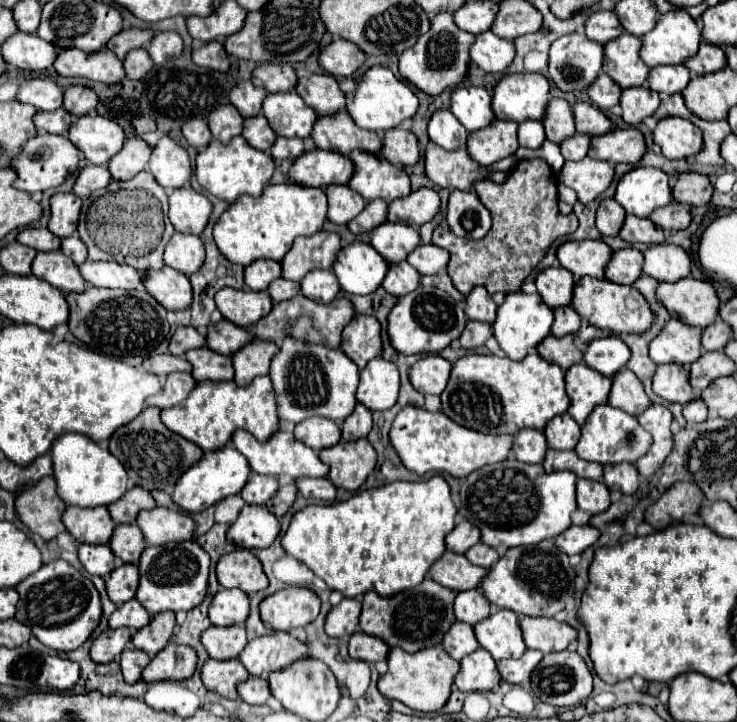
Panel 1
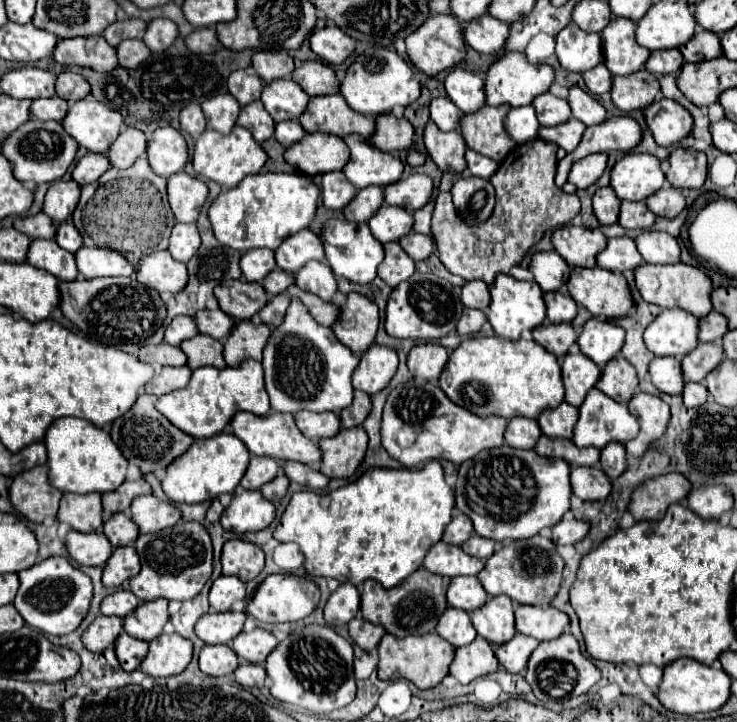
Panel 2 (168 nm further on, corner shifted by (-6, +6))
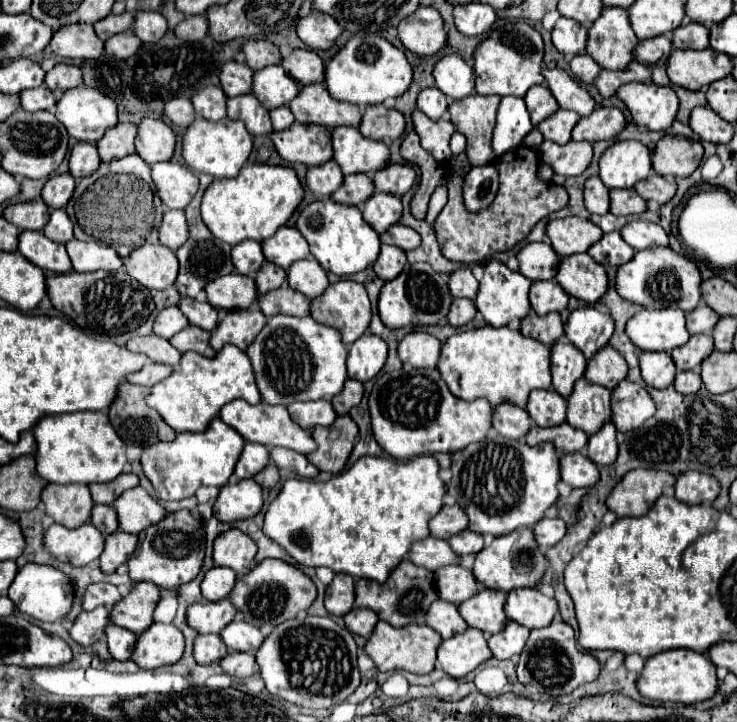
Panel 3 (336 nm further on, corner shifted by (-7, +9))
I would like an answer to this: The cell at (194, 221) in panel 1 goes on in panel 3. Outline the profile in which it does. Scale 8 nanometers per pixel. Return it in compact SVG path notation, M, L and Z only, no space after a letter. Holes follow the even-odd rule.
M178 162L154 164L152 178L164 206L172 210L184 210L198 192L198 176Z

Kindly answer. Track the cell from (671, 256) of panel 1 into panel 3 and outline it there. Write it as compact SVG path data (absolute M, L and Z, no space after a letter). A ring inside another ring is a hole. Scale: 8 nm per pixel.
M634 220L628 222L622 228L622 238L634 248L634 250L646 250L646 248L656 248L656 246L670 246L668 234L664 232L662 226L646 220Z

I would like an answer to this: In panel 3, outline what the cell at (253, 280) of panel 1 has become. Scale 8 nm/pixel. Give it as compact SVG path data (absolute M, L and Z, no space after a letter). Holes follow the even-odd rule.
M244 240L244 244L238 244L232 248L232 260L240 274L244 276L256 276L256 272L266 262L262 246L256 244L256 240Z

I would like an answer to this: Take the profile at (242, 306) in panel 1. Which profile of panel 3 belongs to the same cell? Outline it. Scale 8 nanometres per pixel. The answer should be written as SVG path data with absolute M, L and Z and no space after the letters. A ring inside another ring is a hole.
M228 274L212 280L206 286L208 302L214 308L224 310L244 310L250 308L252 302L258 298L256 280L242 274Z

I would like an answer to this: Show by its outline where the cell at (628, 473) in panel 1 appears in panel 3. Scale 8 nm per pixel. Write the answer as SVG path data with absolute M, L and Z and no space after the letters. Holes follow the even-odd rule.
M612 422L604 424L600 432L590 436L588 440L588 458L598 466L614 464L618 458L618 444L616 444L616 428Z

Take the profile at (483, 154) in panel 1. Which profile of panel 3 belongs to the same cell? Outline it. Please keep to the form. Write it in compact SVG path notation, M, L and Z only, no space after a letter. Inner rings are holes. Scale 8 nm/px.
M472 94L448 106L452 124L468 140L466 154L472 166L486 166L496 158L492 150L492 132L496 124L498 104L500 96Z

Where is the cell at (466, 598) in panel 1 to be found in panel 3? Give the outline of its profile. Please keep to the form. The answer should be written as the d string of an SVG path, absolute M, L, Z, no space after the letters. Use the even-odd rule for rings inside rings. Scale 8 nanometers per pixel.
M462 566L440 568L436 570L436 590L440 592L440 598L462 604L464 600L478 594L478 582L472 570L466 570Z

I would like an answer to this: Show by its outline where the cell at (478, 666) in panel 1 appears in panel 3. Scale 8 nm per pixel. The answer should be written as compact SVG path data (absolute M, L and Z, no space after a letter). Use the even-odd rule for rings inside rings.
M468 628L460 636L444 640L438 648L438 664L452 678L468 676L476 666L490 660L492 652L488 648L484 632Z

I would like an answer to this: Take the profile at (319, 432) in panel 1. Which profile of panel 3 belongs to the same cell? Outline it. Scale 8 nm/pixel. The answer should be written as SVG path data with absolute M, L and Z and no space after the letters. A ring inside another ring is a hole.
M328 400L294 402L288 406L292 420L304 430L312 432L316 426L330 426L336 420L336 412Z

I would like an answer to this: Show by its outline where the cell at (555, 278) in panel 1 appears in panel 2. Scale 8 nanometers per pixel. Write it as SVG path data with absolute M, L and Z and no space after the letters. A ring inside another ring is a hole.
M539 251L531 257L529 271L543 291L559 291L569 279L569 265L555 251Z

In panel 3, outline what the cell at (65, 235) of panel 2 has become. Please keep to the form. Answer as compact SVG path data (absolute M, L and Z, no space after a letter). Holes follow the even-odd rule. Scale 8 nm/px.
M52 210L50 222L46 224L44 234L58 244L70 242L74 238L74 232L72 232L72 222L68 220L68 214L64 210Z

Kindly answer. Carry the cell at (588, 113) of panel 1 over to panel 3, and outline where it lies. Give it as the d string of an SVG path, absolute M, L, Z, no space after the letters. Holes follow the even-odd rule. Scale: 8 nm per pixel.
M544 68L544 78L546 78L548 88L552 90L554 98L558 100L560 108L574 110L580 116L590 116L590 112L594 112L594 108L596 108L594 98L576 80L572 80L564 70Z

